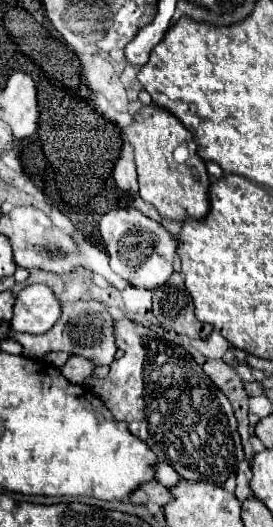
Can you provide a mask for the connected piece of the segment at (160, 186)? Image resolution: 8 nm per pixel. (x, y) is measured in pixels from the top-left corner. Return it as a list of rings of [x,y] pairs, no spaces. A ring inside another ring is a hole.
[[[156,104],[144,106],[136,112],[132,126],[125,128],[122,134],[124,141],[130,142],[134,148],[140,196],[146,202],[150,202],[162,216],[178,222],[184,218],[204,218],[208,214],[210,176],[202,158],[196,154],[196,142],[192,134],[174,114]],[[178,146],[188,146],[190,150],[190,158],[182,164],[176,164],[172,156]]]

